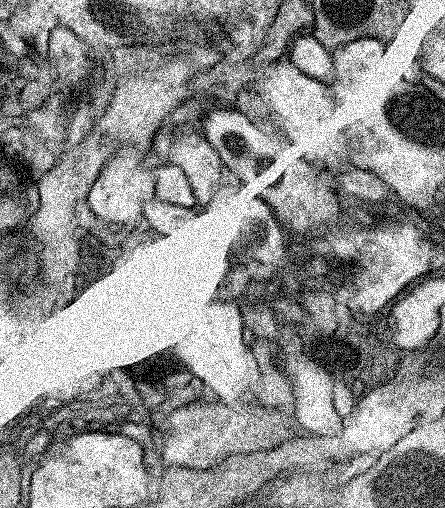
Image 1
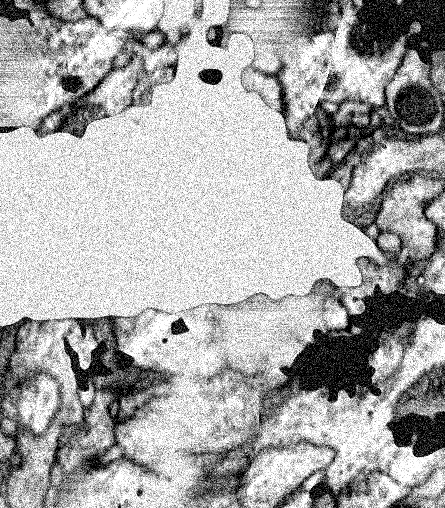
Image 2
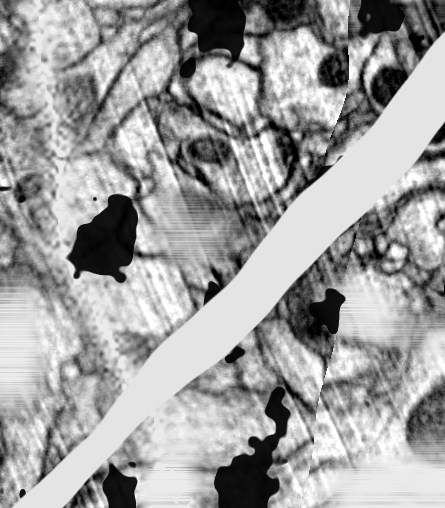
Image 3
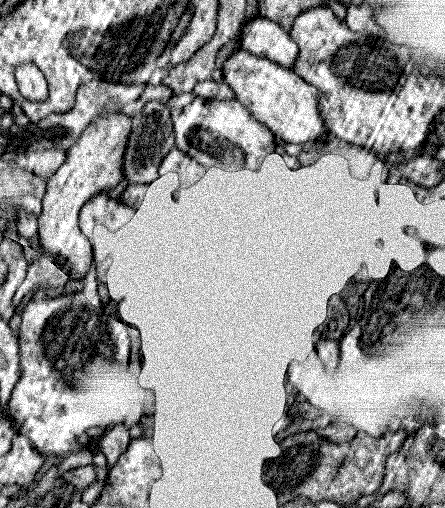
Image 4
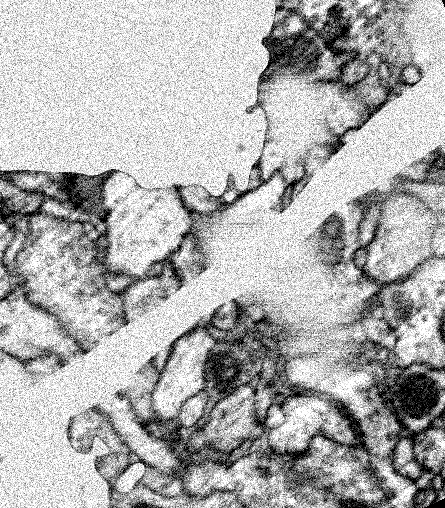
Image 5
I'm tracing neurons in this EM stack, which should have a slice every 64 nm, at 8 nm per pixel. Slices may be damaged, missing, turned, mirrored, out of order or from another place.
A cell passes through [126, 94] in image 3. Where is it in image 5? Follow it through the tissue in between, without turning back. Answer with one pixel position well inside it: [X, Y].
[342, 108]

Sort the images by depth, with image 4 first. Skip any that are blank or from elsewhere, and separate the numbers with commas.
4, 1, 5, 2, 3

